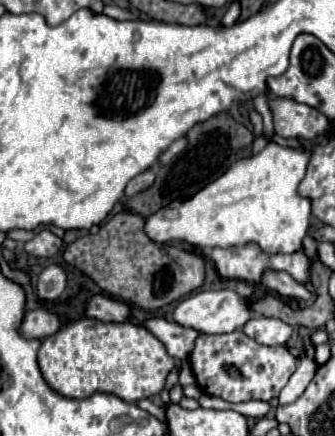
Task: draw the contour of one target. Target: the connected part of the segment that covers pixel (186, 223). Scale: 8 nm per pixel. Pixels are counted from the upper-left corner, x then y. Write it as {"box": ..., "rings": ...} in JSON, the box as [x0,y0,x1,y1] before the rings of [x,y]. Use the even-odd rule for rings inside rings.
{"box":[145,142,311,254],"rings":[[[269,142],[263,152],[237,160],[223,176],[189,200],[173,202],[149,216],[145,234],[159,244],[169,240],[185,240],[201,248],[257,244],[267,254],[293,254],[301,250],[311,220],[311,202],[297,194],[307,162],[309,152],[297,152]]]}

